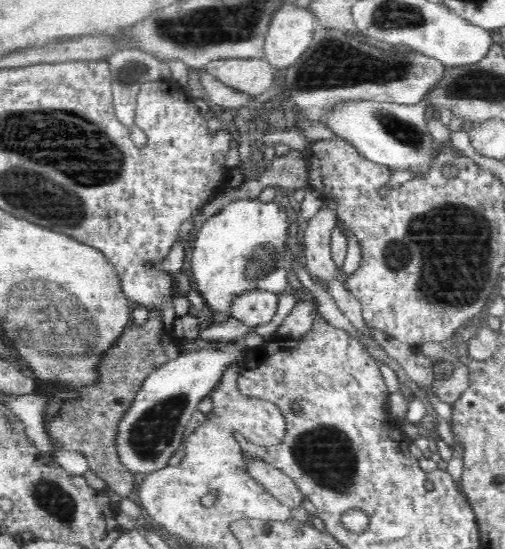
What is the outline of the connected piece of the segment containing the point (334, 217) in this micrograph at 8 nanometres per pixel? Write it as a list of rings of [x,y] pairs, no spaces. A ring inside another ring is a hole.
[[[324,201],[319,212],[308,222],[305,222],[302,227],[300,240],[304,241],[304,254],[306,259],[305,268],[315,281],[329,281],[330,279],[341,278],[340,272],[337,271],[336,265],[332,260],[330,251],[332,234],[334,233],[334,227],[338,222],[337,202]]]

